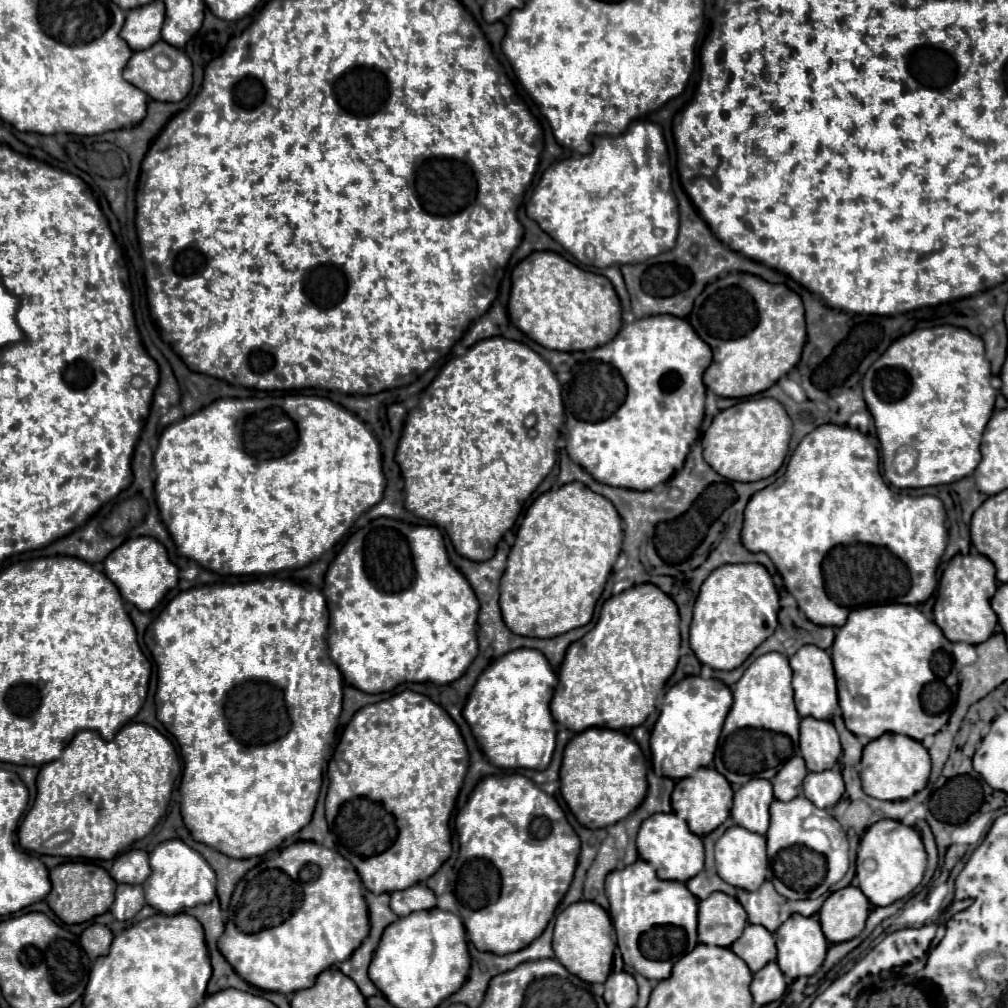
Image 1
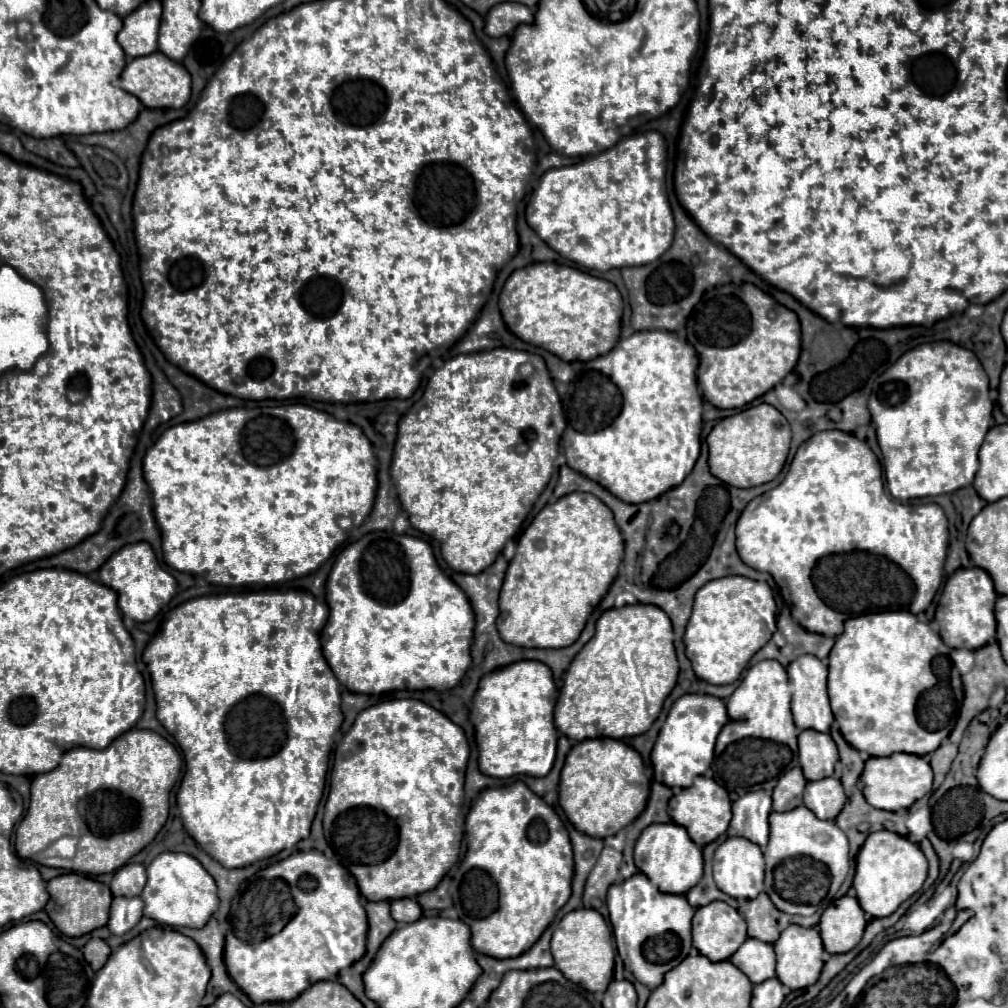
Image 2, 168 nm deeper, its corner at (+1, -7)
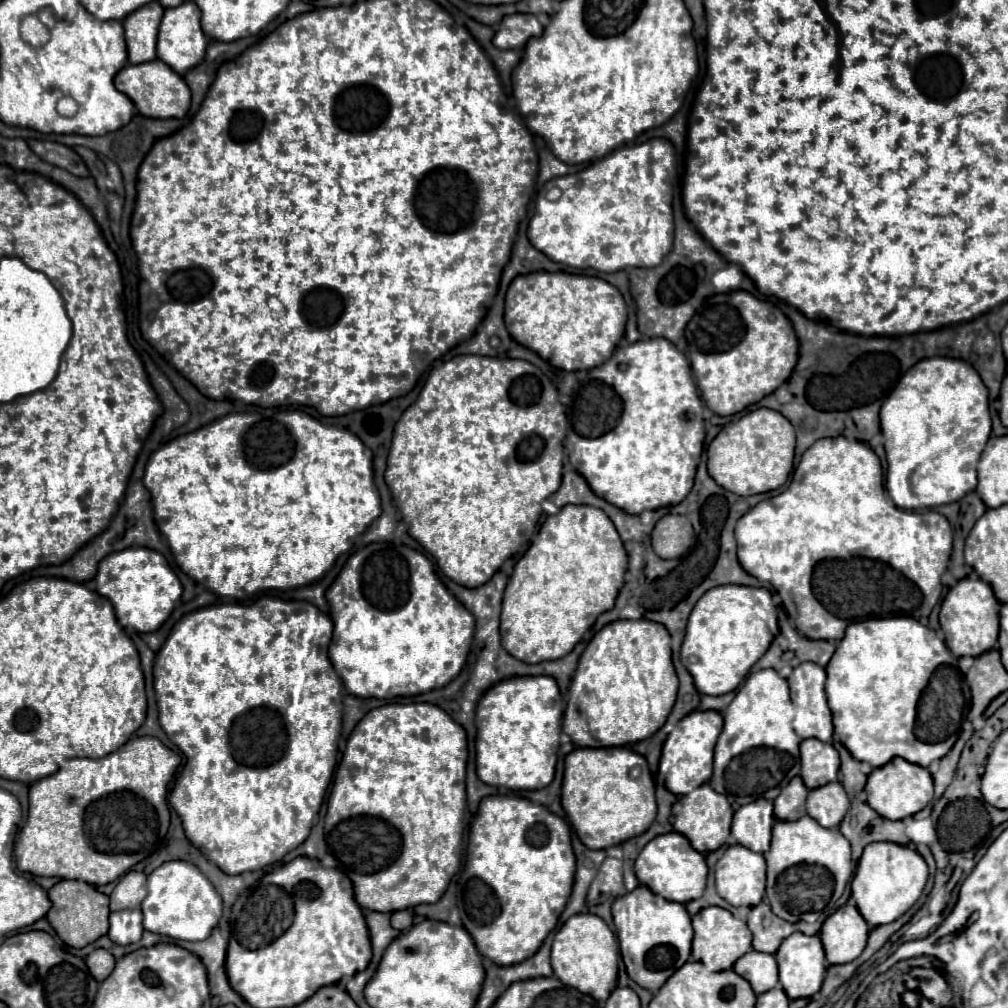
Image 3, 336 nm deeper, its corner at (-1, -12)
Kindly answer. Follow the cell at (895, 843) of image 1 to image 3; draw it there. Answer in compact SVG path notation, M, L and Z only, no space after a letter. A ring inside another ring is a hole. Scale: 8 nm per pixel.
M871 842L858 860L851 896L869 926L883 926L905 914L919 900L925 884L927 864L919 852L895 842Z

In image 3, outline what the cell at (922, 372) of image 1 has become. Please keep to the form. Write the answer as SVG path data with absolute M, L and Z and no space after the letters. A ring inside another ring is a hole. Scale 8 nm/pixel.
M923 358L911 366L879 412L887 452L887 492L895 506L917 510L961 500L977 486L977 462L991 437L988 390L977 370L957 358Z

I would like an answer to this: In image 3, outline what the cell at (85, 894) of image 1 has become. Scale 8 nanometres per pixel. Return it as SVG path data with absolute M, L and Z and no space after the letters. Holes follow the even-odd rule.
M61 880L49 890L51 910L47 912L49 924L55 928L59 938L73 948L83 948L95 942L99 936L107 934L109 930L109 896L97 892L87 882L79 880Z

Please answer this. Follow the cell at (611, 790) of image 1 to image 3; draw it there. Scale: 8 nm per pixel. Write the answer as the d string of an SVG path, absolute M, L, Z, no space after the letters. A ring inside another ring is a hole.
M575 748L565 758L561 804L587 848L609 848L645 832L657 814L655 784L647 760L627 748ZM633 768L639 768L637 778L631 778Z

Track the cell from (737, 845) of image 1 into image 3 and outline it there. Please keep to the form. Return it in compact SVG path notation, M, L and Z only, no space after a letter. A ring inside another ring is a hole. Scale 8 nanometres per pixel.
M729 846L715 868L719 896L731 906L757 906L765 896L765 858L745 846Z

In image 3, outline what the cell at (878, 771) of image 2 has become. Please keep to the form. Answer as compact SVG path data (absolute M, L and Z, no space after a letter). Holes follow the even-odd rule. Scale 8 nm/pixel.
M893 758L881 768L875 768L865 784L867 804L887 820L903 820L923 810L933 798L933 778L927 768L915 766L903 758Z

